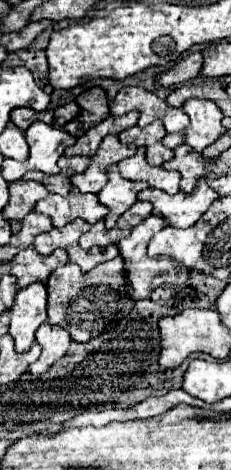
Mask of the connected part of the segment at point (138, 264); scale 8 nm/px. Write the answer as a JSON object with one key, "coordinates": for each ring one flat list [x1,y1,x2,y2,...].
{"coordinates":[[151,215,151,217,147,217,143,223,139,223,125,239,121,239,119,243,117,243,117,247,119,247,119,253,121,253,121,257,123,257,123,261,125,261,125,273,127,273,127,281,129,281,129,285,127,285,127,293,129,293,129,297,131,299,145,299,155,287,159,287,159,285,183,285,185,281,187,281,187,267,183,267,183,265,179,265,177,261,173,261,173,259,169,259,169,257,149,257,147,255,147,243,151,241,151,237,159,231,159,229,163,229,165,227,165,223,163,223,163,217,161,215]]}

